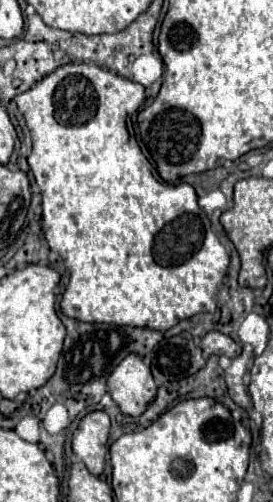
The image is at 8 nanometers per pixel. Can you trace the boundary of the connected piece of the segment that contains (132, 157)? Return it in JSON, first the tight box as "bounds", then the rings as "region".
{"bounds":[16,63,230,331],"region":[[[70,63],[62,65],[48,77],[44,77],[40,83],[36,83],[32,89],[26,93],[20,93],[16,97],[18,109],[24,115],[24,121],[30,129],[34,149],[28,157],[28,165],[36,177],[36,185],[40,187],[42,193],[42,231],[44,237],[50,245],[52,251],[60,255],[64,261],[66,269],[70,271],[70,285],[64,291],[60,309],[66,317],[78,319],[78,321],[88,321],[88,323],[112,323],[112,325],[124,325],[130,327],[148,327],[156,331],[166,331],[174,327],[182,319],[190,319],[196,313],[216,311],[216,301],[218,301],[218,289],[222,287],[230,257],[220,243],[220,239],[212,233],[210,229],[210,219],[204,215],[204,211],[198,207],[198,197],[193,187],[188,183],[180,185],[166,185],[156,181],[152,175],[153,167],[144,157],[141,148],[136,140],[132,126],[131,116],[138,111],[140,105],[144,103],[144,87],[140,83],[134,83],[130,79],[124,79],[112,71],[106,71],[96,65],[84,65],[84,63]]]}

